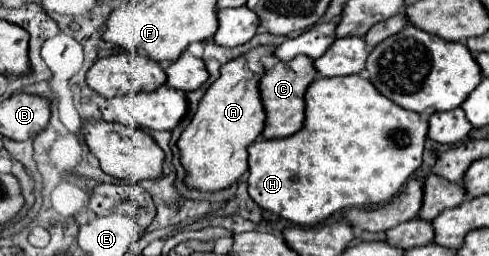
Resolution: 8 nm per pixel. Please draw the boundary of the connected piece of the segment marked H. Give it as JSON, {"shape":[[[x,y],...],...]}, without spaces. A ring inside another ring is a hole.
{"shape":[[[318,78],[306,92],[304,128],[288,138],[258,140],[248,148],[248,192],[264,210],[270,210],[298,226],[314,226],[342,208],[366,208],[382,204],[400,190],[416,168],[420,168],[426,134],[426,118],[392,104],[392,100],[386,96],[380,96],[368,78]]]}

